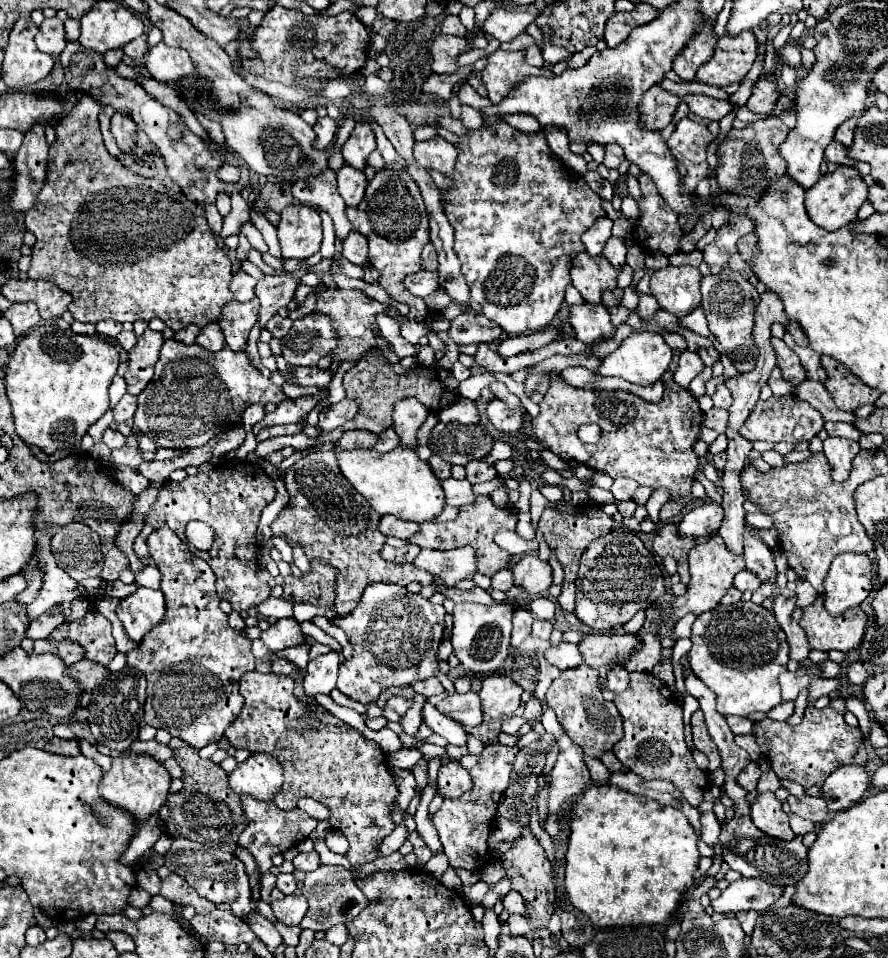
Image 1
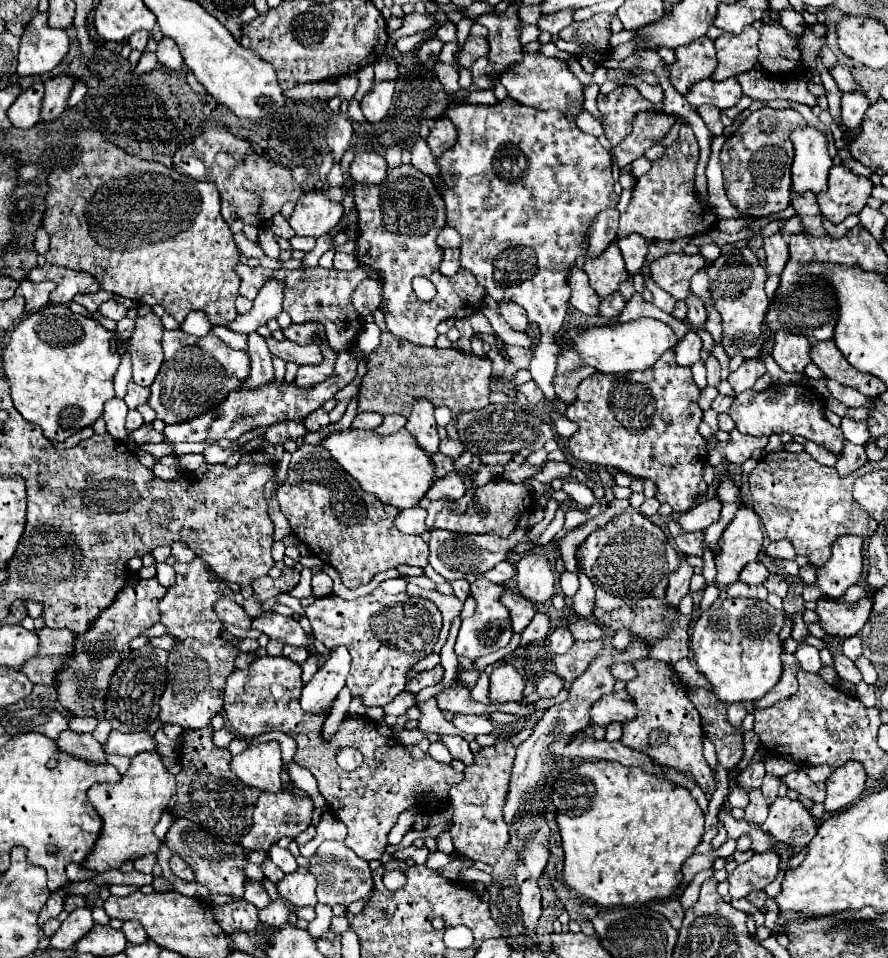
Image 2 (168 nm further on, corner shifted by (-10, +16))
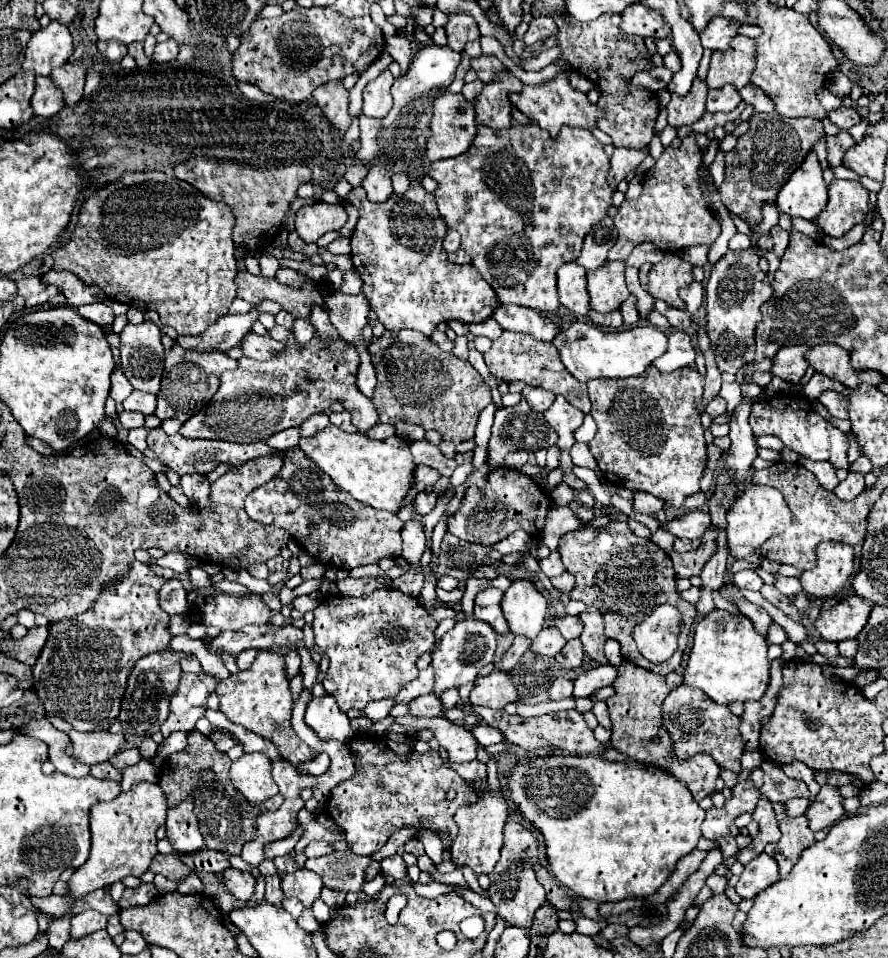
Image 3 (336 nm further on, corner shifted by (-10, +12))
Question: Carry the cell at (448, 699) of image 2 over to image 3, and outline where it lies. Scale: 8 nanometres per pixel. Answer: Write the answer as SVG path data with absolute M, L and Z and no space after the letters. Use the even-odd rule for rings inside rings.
M432 694L420 696L420 698L410 702L410 712L414 716L428 716L428 718L440 716L442 714L442 700L438 696L432 696Z

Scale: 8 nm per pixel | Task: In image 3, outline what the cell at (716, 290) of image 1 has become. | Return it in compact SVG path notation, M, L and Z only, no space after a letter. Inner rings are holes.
M754 246L748 250L736 250L722 256L706 284L706 332L710 336L716 364L720 372L736 374L738 368L754 360L756 352L756 326L762 320L760 306L772 298L770 278L758 268L758 252Z

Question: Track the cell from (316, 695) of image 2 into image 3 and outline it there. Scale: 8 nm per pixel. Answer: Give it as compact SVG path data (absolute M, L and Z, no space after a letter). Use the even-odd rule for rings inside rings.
M326 694L322 698L314 696L308 702L304 720L322 740L348 742L354 736L348 716L344 712L340 712L336 698L332 694Z

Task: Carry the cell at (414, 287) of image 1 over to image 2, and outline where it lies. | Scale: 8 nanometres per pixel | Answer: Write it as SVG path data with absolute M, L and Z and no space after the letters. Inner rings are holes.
M444 250L444 260L440 266L440 272L444 272L444 276L454 276L460 270L460 250Z

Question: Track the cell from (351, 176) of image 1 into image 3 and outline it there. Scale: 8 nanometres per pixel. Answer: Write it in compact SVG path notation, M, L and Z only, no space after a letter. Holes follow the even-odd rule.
M370 166L366 178L362 180L362 188L368 194L368 200L372 202L384 202L392 194L392 184L390 184L390 172L384 166Z

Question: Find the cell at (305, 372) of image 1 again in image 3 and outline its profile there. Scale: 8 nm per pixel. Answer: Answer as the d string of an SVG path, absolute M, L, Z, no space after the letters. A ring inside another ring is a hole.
M250 332L244 340L242 340L242 352L244 356L248 358L254 358L254 360L270 360L274 354L280 354L284 352L284 342L276 342L272 338L262 338L254 332Z

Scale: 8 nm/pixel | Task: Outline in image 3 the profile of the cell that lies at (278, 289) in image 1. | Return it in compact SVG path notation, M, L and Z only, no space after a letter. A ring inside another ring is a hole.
M272 300L260 302L252 312L238 314L238 316L222 316L216 324L212 324L204 334L198 336L178 336L178 344L188 350L222 350L228 352L232 346L240 344L242 338L252 330L254 322L260 314L278 314L282 308Z

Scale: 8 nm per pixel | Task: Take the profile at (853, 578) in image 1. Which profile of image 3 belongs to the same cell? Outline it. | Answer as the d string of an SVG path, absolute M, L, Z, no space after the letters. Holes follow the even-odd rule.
M824 542L816 548L816 568L800 576L806 594L816 598L838 596L854 572L854 548L840 542Z

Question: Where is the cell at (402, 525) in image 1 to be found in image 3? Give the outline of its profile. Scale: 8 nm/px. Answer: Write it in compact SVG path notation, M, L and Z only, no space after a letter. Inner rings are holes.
M408 520L402 528L402 558L406 558L412 564L412 570L420 572L420 558L424 554L426 546L426 532L424 522L420 520Z

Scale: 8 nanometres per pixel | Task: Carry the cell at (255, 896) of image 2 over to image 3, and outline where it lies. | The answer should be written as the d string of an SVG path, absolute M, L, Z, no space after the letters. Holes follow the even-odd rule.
M234 868L224 870L224 882L230 888L230 892L238 900L244 900L244 902L248 902L252 898L254 888L256 888L256 880L254 880L252 874L240 872L240 870L234 870Z

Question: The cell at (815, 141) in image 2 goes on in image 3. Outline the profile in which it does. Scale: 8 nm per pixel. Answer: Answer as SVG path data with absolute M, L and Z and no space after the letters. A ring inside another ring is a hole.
M808 152L800 168L790 176L780 194L776 206L780 212L814 220L828 204L828 184L822 176L822 166L814 152Z

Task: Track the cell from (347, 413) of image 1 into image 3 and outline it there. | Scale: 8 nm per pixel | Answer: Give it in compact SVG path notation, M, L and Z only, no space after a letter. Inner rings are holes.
M340 412L340 414L330 414L330 422L334 424L334 426L338 426L338 428L342 428L344 432L356 432L356 428L354 428L354 424L350 422L350 416L348 416L348 412Z

